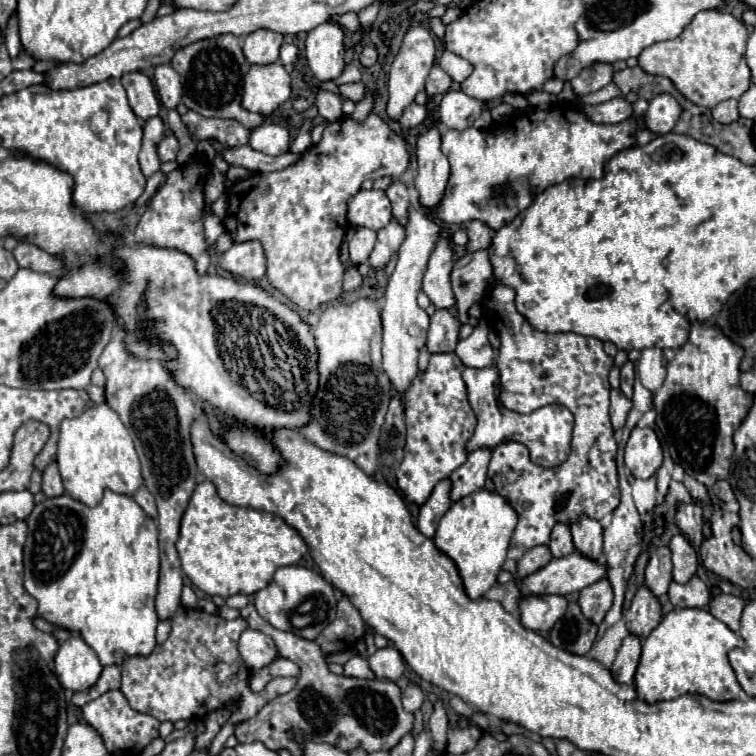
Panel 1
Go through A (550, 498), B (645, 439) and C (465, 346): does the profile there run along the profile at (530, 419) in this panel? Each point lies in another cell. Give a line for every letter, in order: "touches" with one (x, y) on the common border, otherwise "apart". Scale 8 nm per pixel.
A: touches (529, 412)
B: apart
C: touches (480, 367)

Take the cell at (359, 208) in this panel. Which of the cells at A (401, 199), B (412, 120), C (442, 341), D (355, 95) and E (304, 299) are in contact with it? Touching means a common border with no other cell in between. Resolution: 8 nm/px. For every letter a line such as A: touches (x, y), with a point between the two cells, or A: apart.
A: touches (389, 202)
B: apart
C: apart
D: apart
E: touches (347, 206)

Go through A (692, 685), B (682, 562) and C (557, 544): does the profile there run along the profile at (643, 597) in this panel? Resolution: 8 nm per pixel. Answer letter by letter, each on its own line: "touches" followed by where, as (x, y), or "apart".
A: touches (654, 627)
B: apart
C: apart

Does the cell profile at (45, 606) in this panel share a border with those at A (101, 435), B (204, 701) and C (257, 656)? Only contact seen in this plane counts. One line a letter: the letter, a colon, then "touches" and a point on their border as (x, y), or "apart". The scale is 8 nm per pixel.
A: touches (99, 500)
B: touches (138, 654)
C: apart

